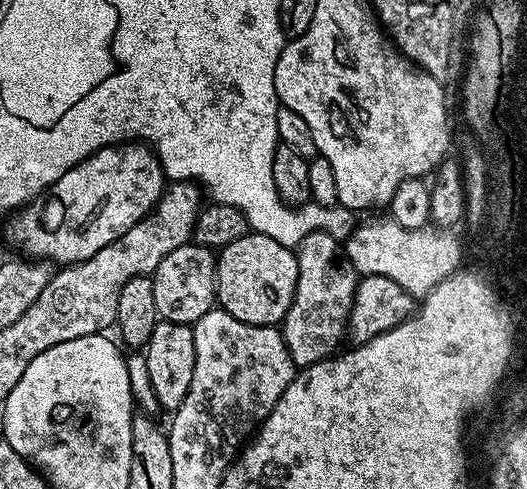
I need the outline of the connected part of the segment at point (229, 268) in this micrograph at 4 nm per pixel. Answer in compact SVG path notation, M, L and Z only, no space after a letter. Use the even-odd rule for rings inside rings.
M249 231L247 236L238 238L238 242L230 242L219 249L216 256L216 298L219 307L230 313L238 322L247 324L267 324L276 326L283 321L285 314L290 310L292 299L296 293L298 280L298 264L295 251L270 238L261 232Z

